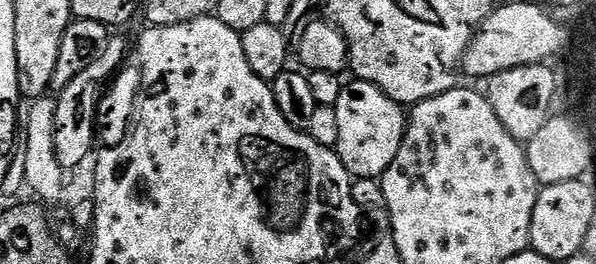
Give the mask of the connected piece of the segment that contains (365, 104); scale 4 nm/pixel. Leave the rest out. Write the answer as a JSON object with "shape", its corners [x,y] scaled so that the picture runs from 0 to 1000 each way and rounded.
{"shape":[[[597,299],[579,311],[574,367],[567,367],[562,413],[567,443],[567,534],[560,561],[564,591],[592,682],[636,682],[648,640],[654,640],[654,610],[668,595],[681,477],[680,409],[648,367],[634,322]]]}

